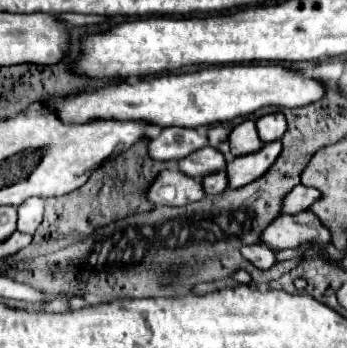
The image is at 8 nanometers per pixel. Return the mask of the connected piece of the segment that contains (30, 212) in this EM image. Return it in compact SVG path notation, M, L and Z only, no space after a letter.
M27 198L19 208L19 220L17 220L17 230L33 234L37 226L43 220L43 210L45 210L45 200L43 198Z

